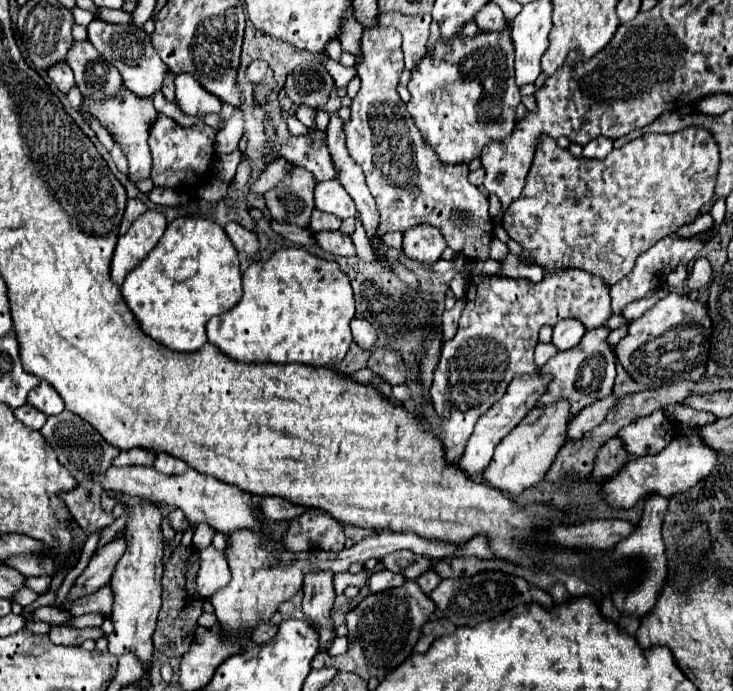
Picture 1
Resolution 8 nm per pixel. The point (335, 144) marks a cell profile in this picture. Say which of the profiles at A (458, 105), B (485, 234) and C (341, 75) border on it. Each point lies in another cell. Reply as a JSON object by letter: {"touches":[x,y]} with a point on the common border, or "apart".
{"A":"apart","B":{"touches":[364,178]},"C":"apart"}

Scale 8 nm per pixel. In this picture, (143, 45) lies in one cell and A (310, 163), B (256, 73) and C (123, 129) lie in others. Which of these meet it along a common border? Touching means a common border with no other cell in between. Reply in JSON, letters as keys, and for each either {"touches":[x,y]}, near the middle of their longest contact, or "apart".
{"A":"apart","B":"apart","C":{"touches":[136,95]}}

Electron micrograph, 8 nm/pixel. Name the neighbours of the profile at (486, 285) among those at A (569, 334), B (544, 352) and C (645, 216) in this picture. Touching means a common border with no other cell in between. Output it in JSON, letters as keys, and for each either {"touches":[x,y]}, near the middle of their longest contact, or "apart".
{"A":{"touches":[574,318]},"B":{"touches":[533,356]},"C":{"touches":[584,270]}}

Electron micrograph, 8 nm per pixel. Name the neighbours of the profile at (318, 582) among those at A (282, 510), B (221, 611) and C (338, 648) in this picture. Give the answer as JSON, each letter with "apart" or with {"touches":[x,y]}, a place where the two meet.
{"A":"apart","B":{"touches":[315,572]},"C":{"touches":[330,644]}}

